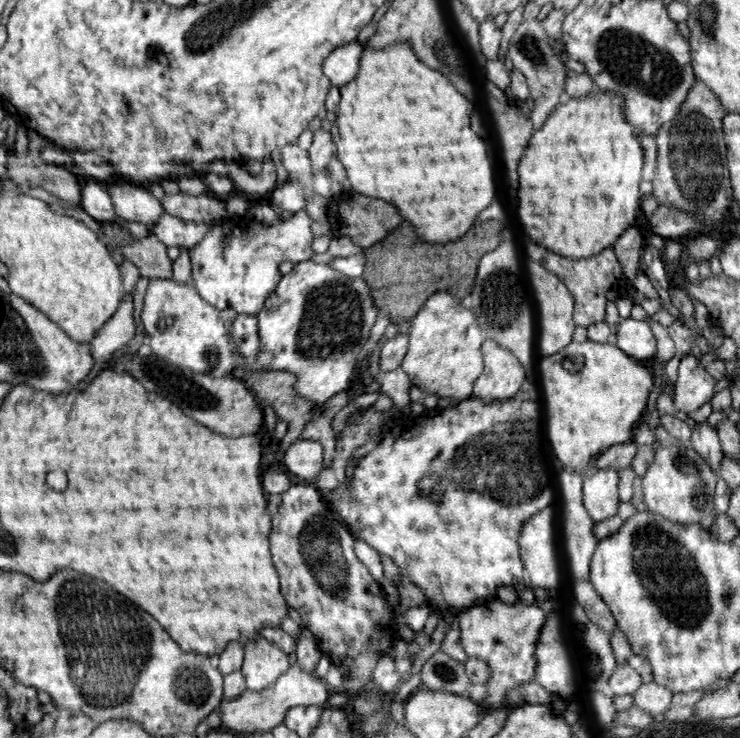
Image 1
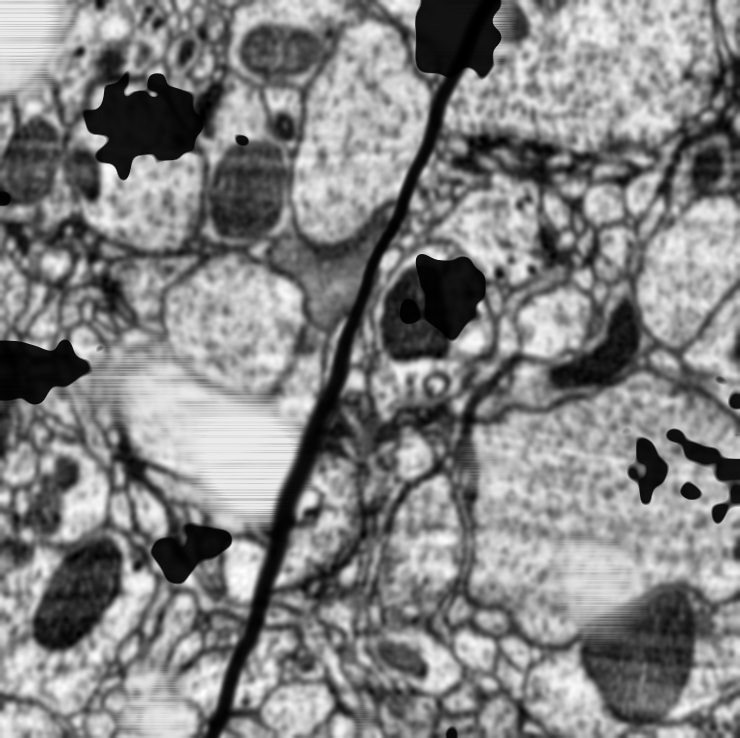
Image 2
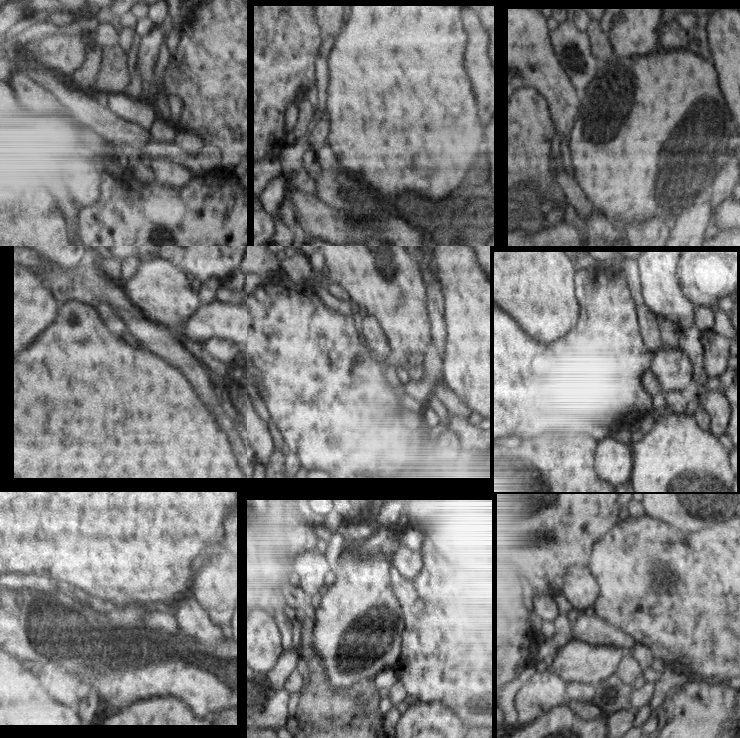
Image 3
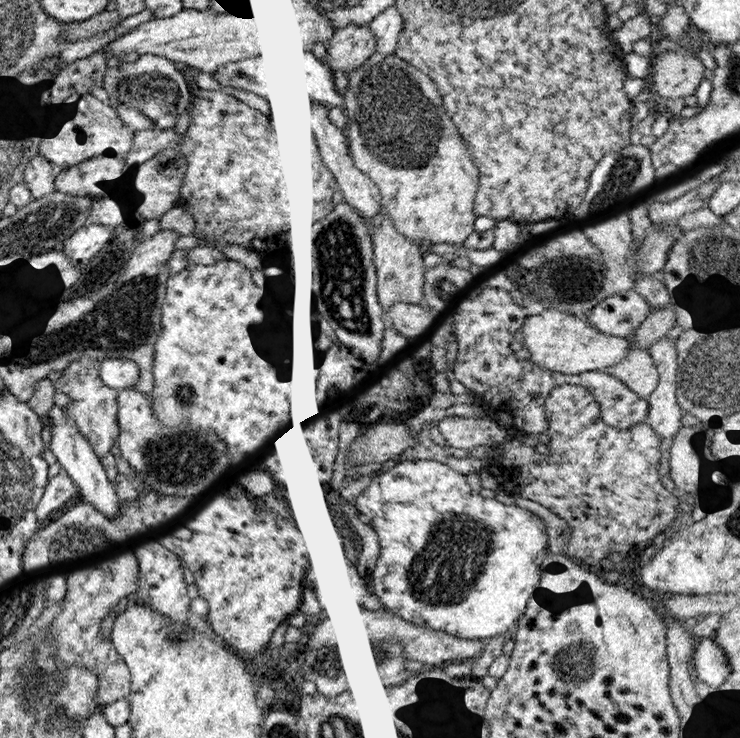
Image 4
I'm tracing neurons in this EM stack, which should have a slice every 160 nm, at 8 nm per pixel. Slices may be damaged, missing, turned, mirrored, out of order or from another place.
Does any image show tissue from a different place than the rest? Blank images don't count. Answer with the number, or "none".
4

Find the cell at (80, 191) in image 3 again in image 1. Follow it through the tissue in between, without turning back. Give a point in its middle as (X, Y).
(132, 203)

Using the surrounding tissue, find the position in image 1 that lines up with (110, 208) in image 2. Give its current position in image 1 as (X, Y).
(614, 206)

